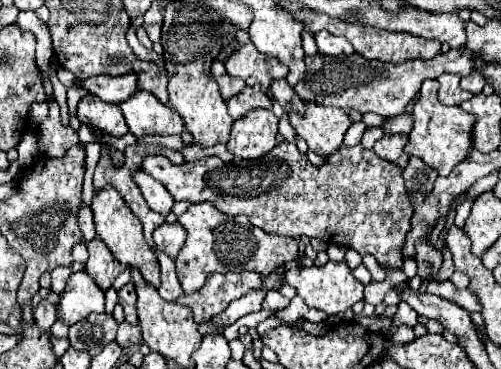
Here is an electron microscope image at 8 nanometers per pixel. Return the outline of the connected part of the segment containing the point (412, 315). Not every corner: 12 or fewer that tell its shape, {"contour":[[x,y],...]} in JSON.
{"contour":[[400,303],[392,325],[414,327],[418,323],[412,307]]}

